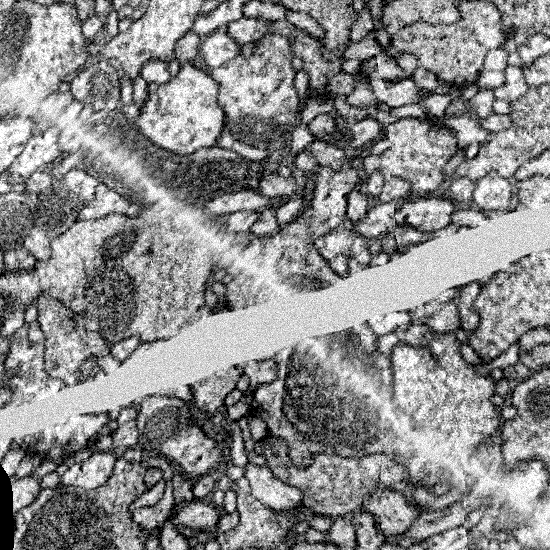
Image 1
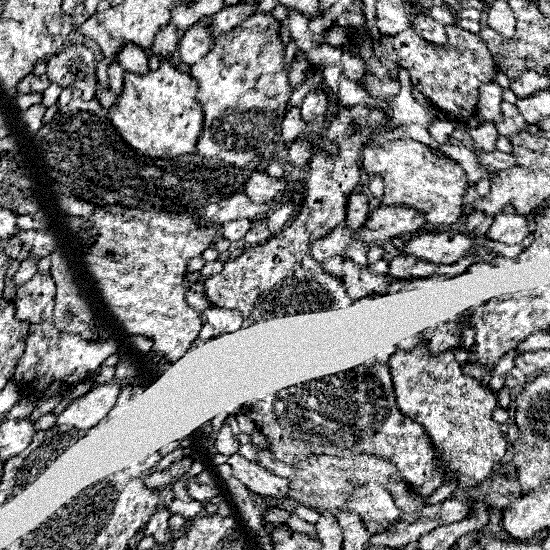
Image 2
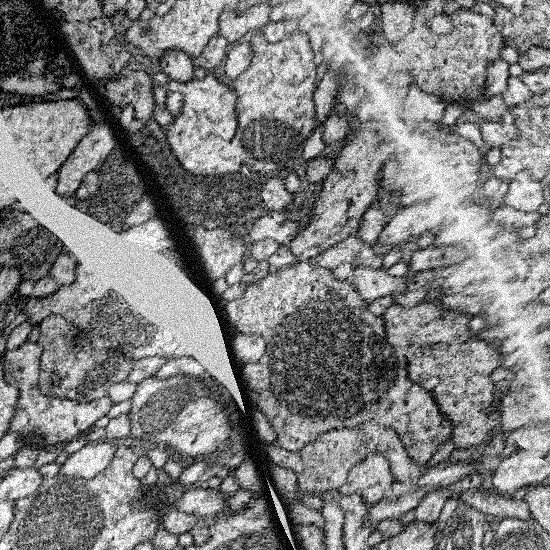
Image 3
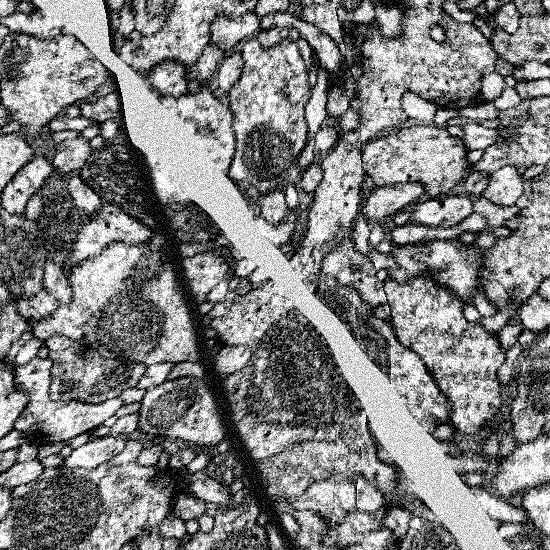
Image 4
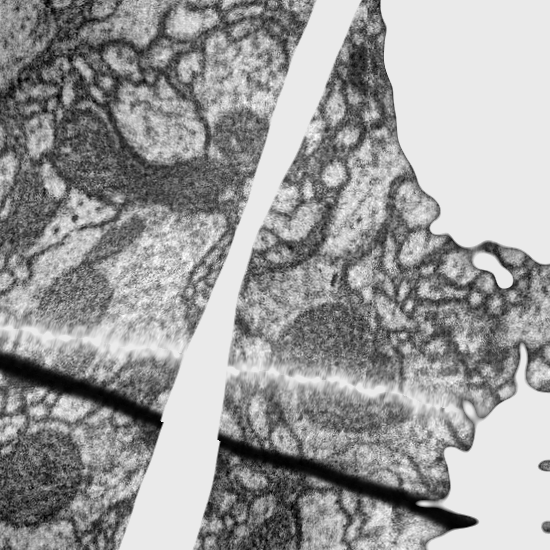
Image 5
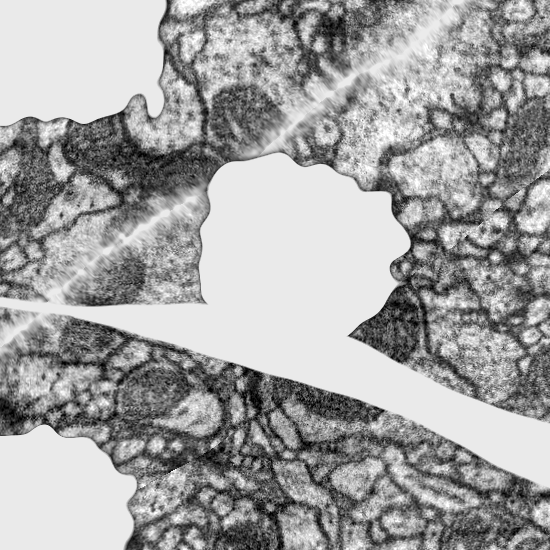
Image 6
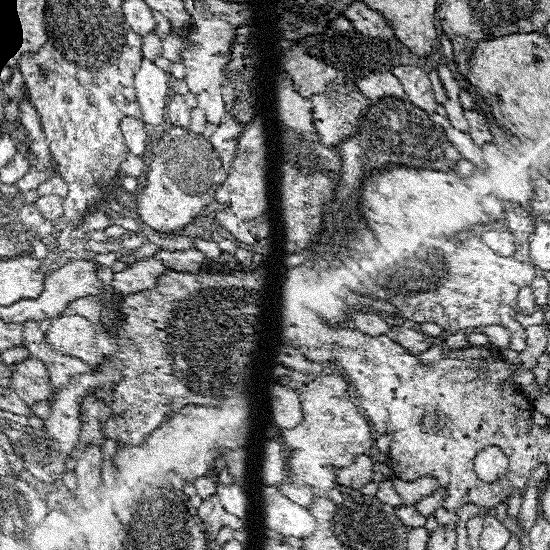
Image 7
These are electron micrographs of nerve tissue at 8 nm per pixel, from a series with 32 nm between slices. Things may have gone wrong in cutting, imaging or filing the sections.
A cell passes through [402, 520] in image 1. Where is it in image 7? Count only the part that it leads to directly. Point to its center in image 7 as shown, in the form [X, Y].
[70, 334]

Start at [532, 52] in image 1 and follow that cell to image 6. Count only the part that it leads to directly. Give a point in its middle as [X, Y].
[537, 61]

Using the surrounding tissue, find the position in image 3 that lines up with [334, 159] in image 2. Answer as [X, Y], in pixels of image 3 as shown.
[349, 180]

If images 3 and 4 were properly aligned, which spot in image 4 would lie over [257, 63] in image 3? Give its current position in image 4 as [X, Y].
[250, 71]

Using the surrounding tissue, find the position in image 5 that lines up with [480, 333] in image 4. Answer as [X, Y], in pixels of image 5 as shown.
[479, 395]

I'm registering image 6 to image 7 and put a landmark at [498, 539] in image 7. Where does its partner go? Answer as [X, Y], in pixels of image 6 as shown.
[521, 6]

